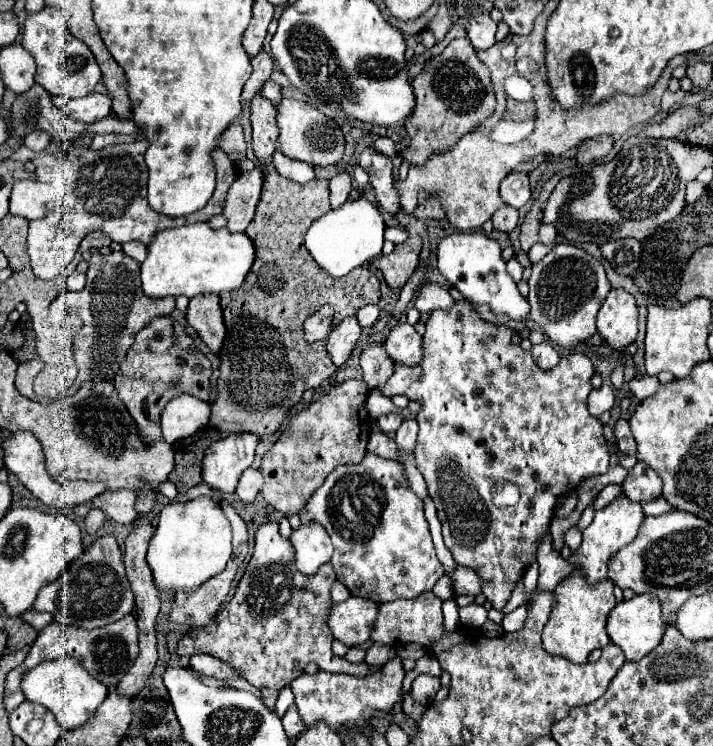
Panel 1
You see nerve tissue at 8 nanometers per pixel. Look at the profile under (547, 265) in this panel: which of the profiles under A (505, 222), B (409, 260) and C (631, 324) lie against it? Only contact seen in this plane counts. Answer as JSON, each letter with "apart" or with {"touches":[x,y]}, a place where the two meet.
{"A":"apart","B":"apart","C":{"touches":[599,309]}}

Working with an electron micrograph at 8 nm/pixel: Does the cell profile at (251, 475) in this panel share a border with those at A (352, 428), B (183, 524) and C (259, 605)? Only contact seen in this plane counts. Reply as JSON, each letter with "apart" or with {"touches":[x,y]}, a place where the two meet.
{"A":{"touches":[262,479]},"B":"apart","C":"apart"}

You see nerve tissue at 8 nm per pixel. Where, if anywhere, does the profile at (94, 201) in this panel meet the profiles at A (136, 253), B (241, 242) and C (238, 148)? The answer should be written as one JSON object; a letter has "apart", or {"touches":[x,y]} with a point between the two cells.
{"A":{"touches":[136,240]},"B":{"touches":[174,228]},"C":{"touches":[228,157]}}

